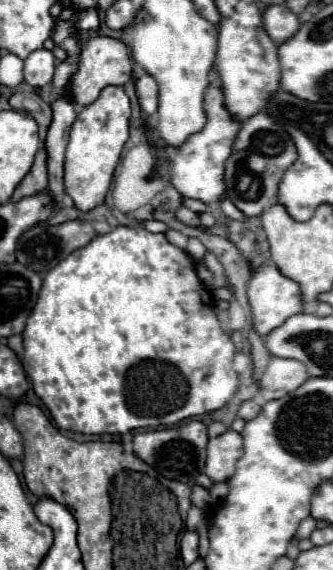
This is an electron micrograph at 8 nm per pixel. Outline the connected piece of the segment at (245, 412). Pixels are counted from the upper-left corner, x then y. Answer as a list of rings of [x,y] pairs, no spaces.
[[[246,401],[242,407],[240,407],[240,411],[238,411],[238,417],[240,419],[244,419],[244,421],[250,421],[252,417],[256,417],[256,413],[260,413],[260,403],[256,403],[256,401]]]

